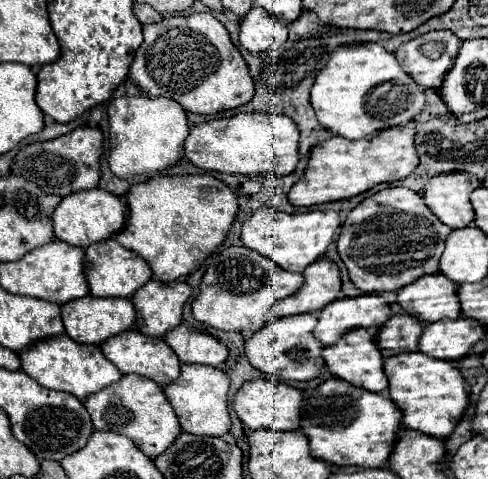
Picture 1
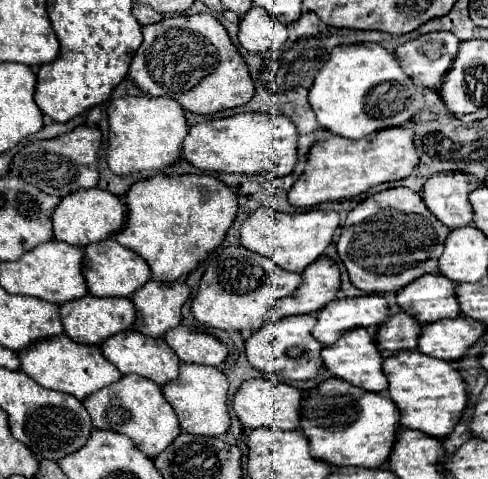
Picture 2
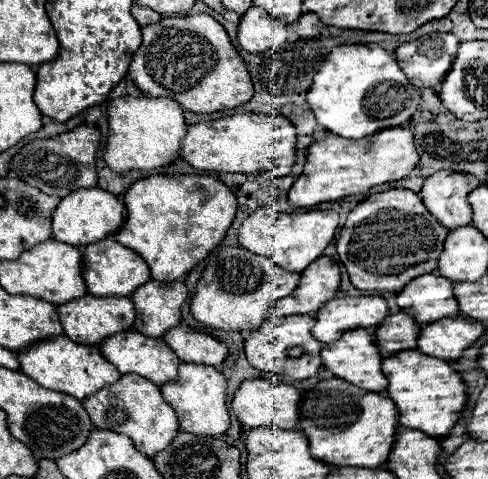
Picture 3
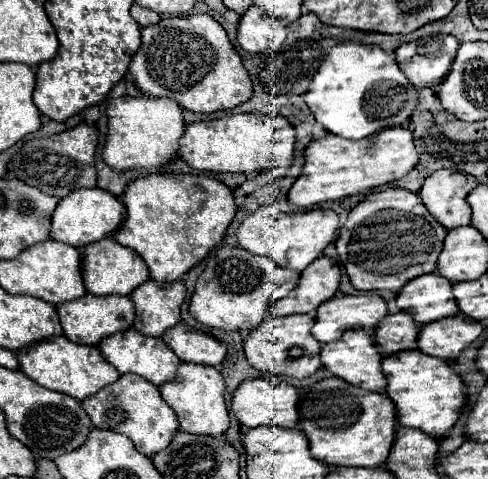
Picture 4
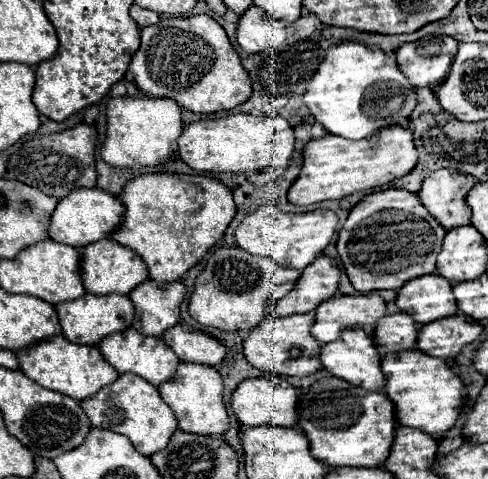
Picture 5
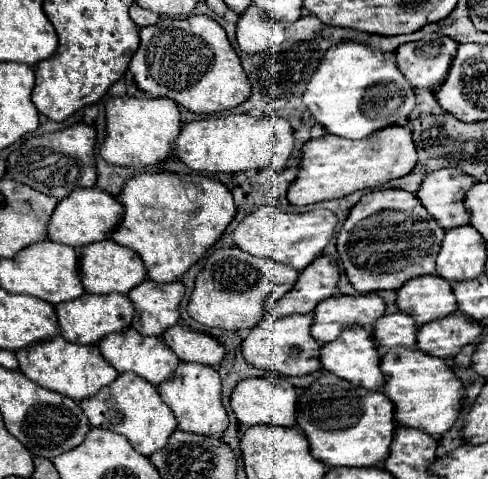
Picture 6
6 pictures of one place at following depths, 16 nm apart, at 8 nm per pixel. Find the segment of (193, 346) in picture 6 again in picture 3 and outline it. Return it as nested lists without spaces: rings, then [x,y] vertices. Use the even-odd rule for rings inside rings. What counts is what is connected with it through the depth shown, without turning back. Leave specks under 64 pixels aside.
[[[182,324],[170,328],[162,338],[182,362],[220,366],[226,358],[226,346],[220,340],[204,332],[186,332]]]

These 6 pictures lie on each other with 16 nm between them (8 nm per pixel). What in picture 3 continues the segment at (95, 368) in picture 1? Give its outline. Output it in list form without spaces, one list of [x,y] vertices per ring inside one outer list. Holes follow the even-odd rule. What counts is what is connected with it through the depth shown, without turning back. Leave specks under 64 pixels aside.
[[[60,334],[42,342],[34,342],[22,350],[18,350],[18,362],[20,370],[30,376],[34,382],[38,382],[44,388],[64,392],[74,396],[76,400],[84,400],[98,392],[100,388],[114,384],[120,378],[120,372],[102,356],[98,346],[86,346],[76,344],[68,340],[68,336]]]

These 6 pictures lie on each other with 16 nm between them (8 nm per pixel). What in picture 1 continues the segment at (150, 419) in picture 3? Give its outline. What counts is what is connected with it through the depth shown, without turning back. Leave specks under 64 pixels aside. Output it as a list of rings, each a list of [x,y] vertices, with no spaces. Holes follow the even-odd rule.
[[[126,374],[120,378],[120,382],[114,382],[112,386],[106,386],[100,392],[88,396],[84,406],[96,430],[110,430],[128,436],[148,458],[164,452],[180,434],[180,424],[172,412],[172,406],[164,398],[162,388],[138,374]]]

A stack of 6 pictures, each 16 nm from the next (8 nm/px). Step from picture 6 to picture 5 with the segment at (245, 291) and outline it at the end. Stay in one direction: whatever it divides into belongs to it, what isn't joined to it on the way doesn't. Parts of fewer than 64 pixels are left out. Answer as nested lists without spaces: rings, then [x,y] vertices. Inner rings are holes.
[[[216,248],[196,278],[196,288],[190,296],[188,312],[196,322],[204,326],[232,332],[252,330],[266,316],[266,306],[274,288],[286,284],[288,292],[294,288],[298,276],[300,274],[294,268],[282,266],[270,258],[252,256],[242,248]]]

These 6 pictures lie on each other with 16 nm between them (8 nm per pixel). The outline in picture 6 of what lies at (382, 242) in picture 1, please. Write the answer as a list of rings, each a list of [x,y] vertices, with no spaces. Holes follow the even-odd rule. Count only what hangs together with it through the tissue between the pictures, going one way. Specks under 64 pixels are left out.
[[[374,190],[364,194],[350,210],[338,232],[336,246],[350,284],[360,292],[398,290],[406,280],[422,274],[436,274],[436,256],[444,230],[426,212],[416,194],[406,190]]]

